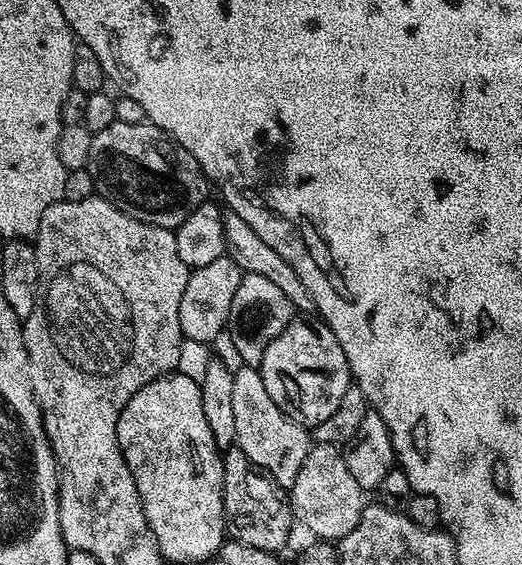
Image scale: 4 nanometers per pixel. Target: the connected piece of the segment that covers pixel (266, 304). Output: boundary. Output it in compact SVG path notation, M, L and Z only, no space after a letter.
M245 273L236 286L236 298L232 298L232 310L228 314L226 332L230 336L230 344L239 356L241 363L248 368L261 369L264 350L280 335L290 321L295 319L296 310L292 302L288 302L276 282L268 282L268 278L260 278L260 274Z

